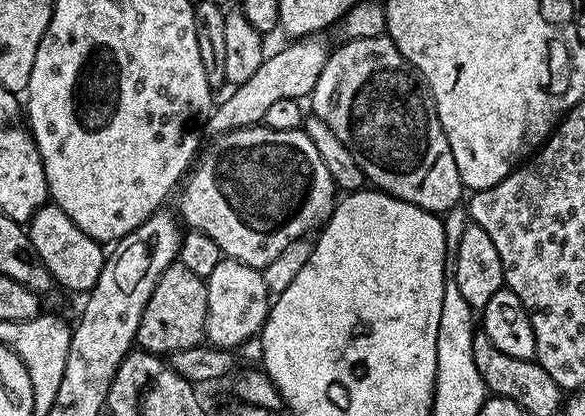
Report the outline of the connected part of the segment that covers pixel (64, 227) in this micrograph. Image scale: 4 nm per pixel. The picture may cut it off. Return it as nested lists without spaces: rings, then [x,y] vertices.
[[[47,204],[41,206],[28,223],[30,243],[34,249],[33,255],[41,260],[44,268],[54,277],[59,287],[67,286],[70,290],[88,292],[100,280],[100,272],[106,263],[107,251],[103,243],[92,240],[88,232],[80,232],[60,207]]]

